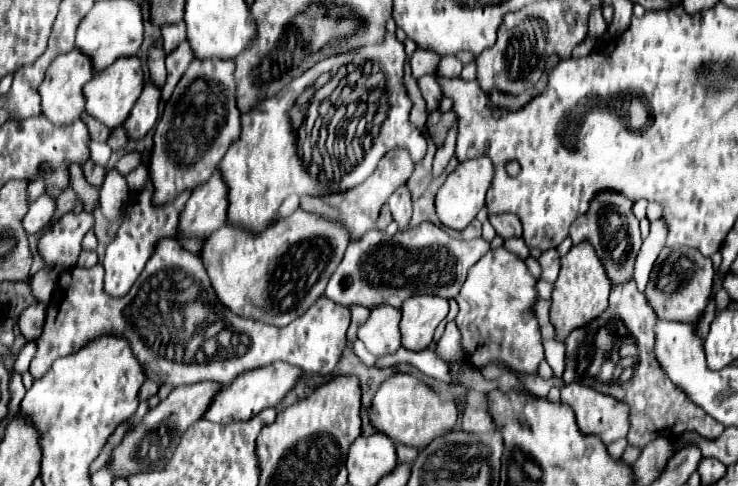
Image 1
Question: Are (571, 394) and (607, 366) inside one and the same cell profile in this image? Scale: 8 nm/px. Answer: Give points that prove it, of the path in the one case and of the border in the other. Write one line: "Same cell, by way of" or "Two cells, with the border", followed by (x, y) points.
Two cells, with the border (566, 384), (580, 383), (581, 385), (591, 387), (591, 389), (594, 389), (599, 393), (604, 393), (606, 396), (615, 397), (615, 399), (626, 402)

